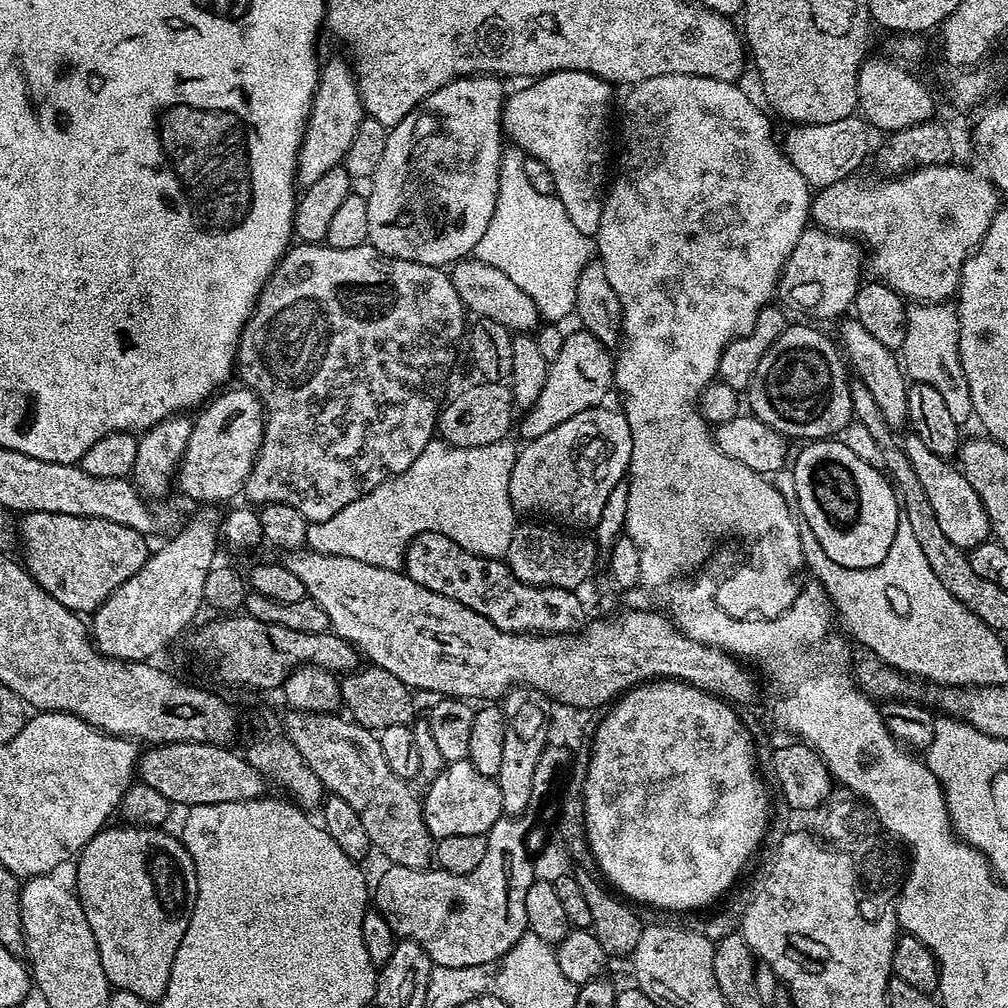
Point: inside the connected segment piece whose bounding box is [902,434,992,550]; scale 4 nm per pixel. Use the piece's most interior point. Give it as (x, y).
(958, 507)

